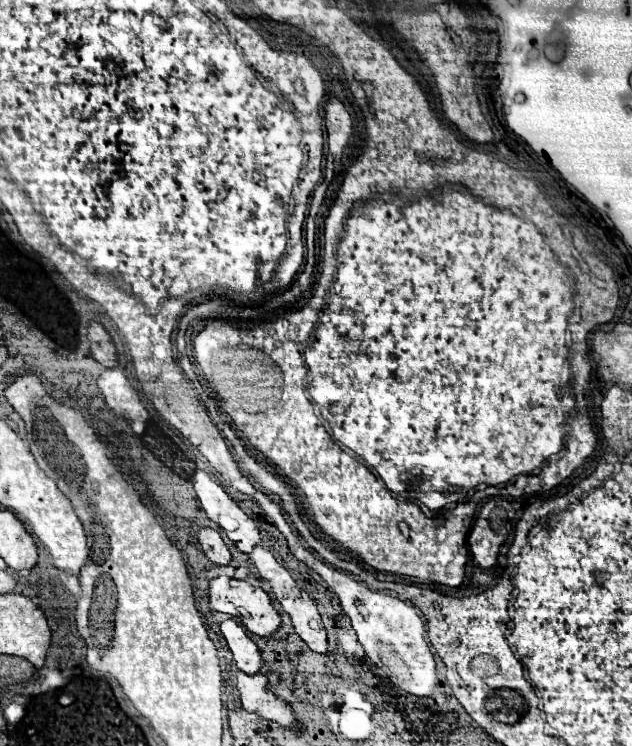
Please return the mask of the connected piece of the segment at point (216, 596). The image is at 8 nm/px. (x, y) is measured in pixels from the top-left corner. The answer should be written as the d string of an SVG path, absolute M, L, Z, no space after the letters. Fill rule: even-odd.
M228 576L212 578L210 588L208 588L208 606L216 612L224 612L232 616L242 626L246 626L252 634L258 634L258 636L270 636L280 626L280 616L272 608L268 594L260 586L252 586L244 580L234 580Z

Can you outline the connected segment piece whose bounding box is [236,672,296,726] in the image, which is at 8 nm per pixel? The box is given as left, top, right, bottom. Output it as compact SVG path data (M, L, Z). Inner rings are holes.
M238 672L236 688L246 712L256 712L262 718L274 720L282 726L296 726L296 718L290 706L266 690L266 678L262 674Z

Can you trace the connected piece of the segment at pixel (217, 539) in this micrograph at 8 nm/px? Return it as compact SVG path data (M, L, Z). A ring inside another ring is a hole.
M200 528L198 530L198 542L200 542L204 554L214 564L228 564L230 562L230 552L228 552L222 536L216 530L212 530L212 528Z

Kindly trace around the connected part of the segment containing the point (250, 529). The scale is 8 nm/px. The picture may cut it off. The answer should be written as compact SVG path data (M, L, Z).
M196 470L192 474L192 486L202 504L202 510L222 528L222 532L240 552L248 554L256 544L260 544L260 532L254 520L250 520L222 490L222 486L218 486L206 472Z

